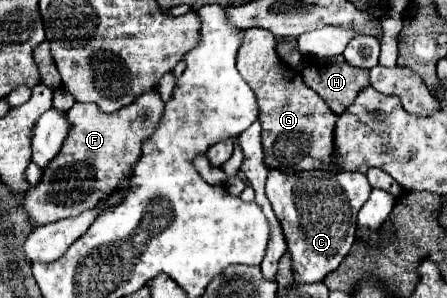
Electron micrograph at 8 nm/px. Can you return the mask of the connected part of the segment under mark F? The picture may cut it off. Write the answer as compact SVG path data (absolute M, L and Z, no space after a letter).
M158 90L140 94L140 98L130 106L112 114L104 114L94 104L76 102L68 110L72 130L60 154L44 168L40 184L30 188L24 198L24 208L34 226L78 216L106 200L122 180L130 178L132 166L140 158L142 142L154 132L162 110L164 102Z

